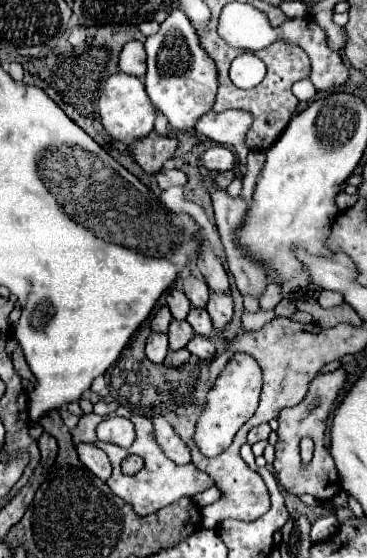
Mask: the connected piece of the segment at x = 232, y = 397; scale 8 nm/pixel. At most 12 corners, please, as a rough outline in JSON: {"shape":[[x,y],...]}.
{"shape":[[236,353],[208,391],[194,429],[216,457],[258,407],[262,373]]}

